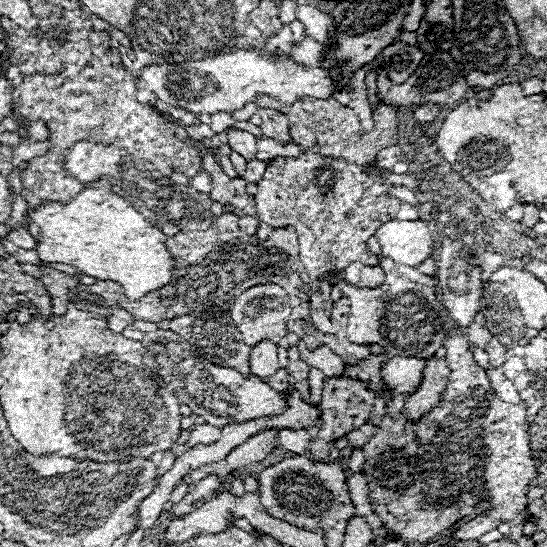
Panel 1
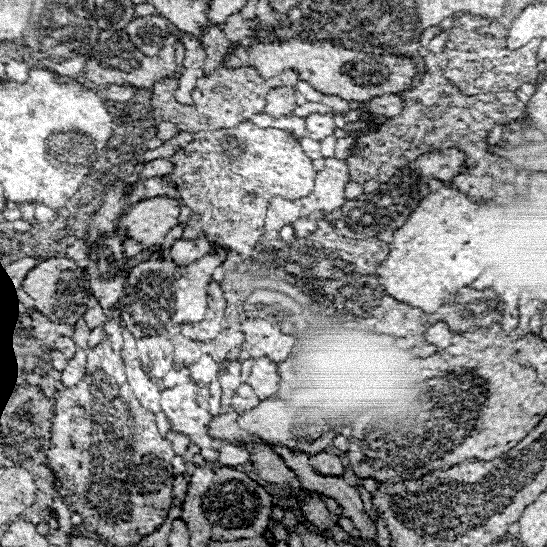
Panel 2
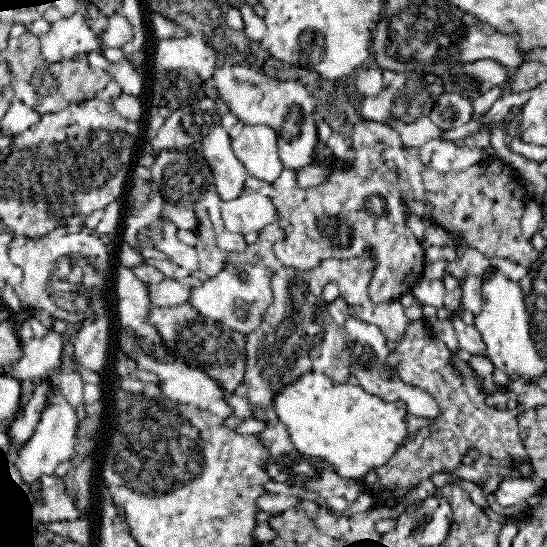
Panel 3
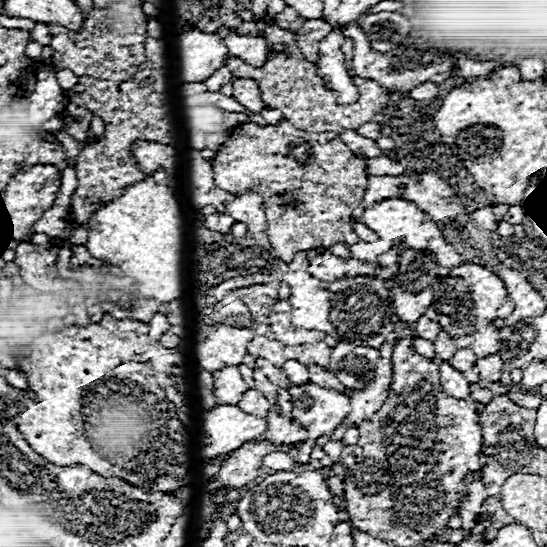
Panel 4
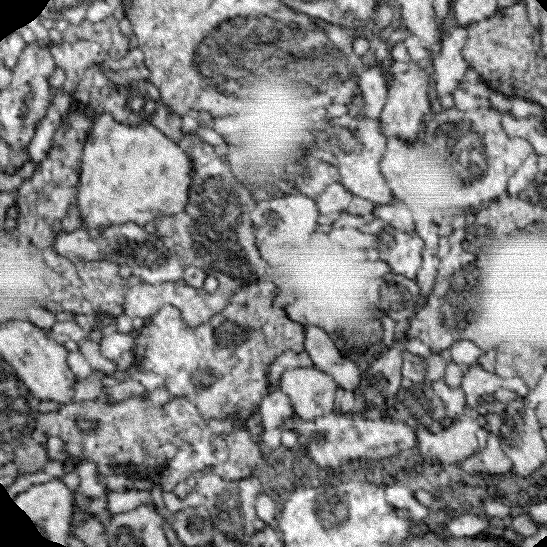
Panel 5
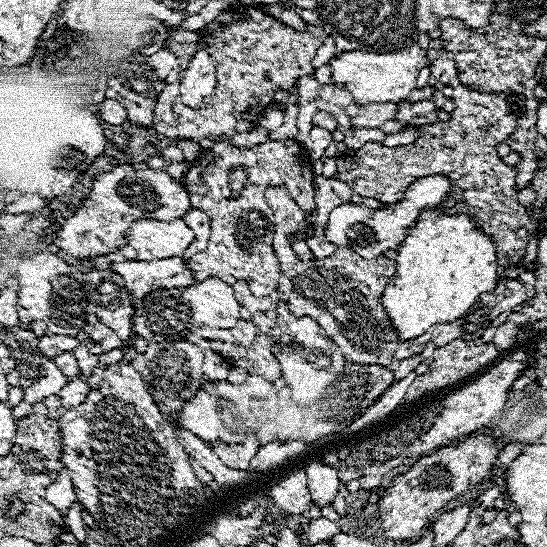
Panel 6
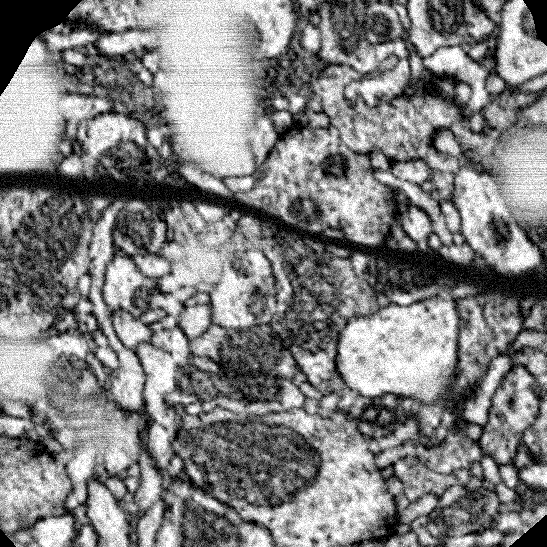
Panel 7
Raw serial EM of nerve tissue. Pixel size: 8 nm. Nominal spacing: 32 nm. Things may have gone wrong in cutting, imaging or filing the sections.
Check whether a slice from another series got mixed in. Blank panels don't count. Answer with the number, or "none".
none

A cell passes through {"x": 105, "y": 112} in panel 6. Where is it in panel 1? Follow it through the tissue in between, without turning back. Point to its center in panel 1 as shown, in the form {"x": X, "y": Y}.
{"x": 427, "y": 113}

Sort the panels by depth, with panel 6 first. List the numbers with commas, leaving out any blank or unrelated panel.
6, 3, 5, 7, 4, 2, 1

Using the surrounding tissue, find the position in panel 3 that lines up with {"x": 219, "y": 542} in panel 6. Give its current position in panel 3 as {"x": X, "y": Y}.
{"x": 16, "y": 283}

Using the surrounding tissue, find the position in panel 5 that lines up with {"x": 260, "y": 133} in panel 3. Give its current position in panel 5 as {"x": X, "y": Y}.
{"x": 313, "y": 409}

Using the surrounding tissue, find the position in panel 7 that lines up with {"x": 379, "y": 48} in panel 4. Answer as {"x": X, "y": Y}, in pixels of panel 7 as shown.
{"x": 371, "y": 39}

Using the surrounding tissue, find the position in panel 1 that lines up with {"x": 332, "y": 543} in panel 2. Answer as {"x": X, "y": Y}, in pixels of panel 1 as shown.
{"x": 192, "y": 511}

